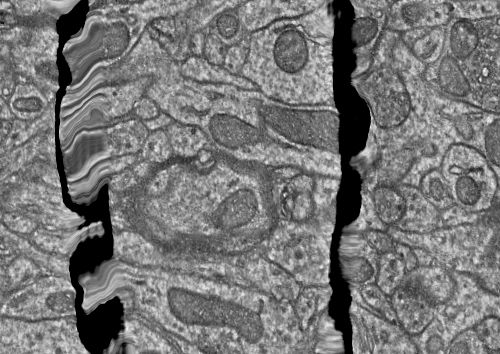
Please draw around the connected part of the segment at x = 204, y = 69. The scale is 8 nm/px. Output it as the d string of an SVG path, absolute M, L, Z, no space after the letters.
M190 55L180 64L180 73L183 77L198 82L231 84L244 90L259 89L255 83L242 75L231 74L222 66L210 64L203 55Z

